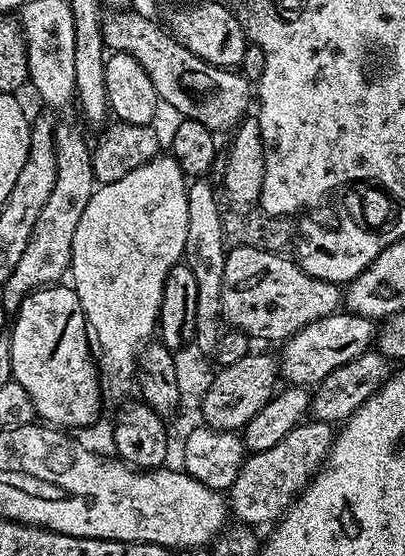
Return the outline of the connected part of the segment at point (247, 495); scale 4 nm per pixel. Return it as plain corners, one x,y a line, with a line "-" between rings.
304,420
281,443
269,451
252,453
244,460
237,479
229,490
229,509
240,522
252,527
271,527
290,509
299,494
315,479
321,466
331,454
337,433
326,421

